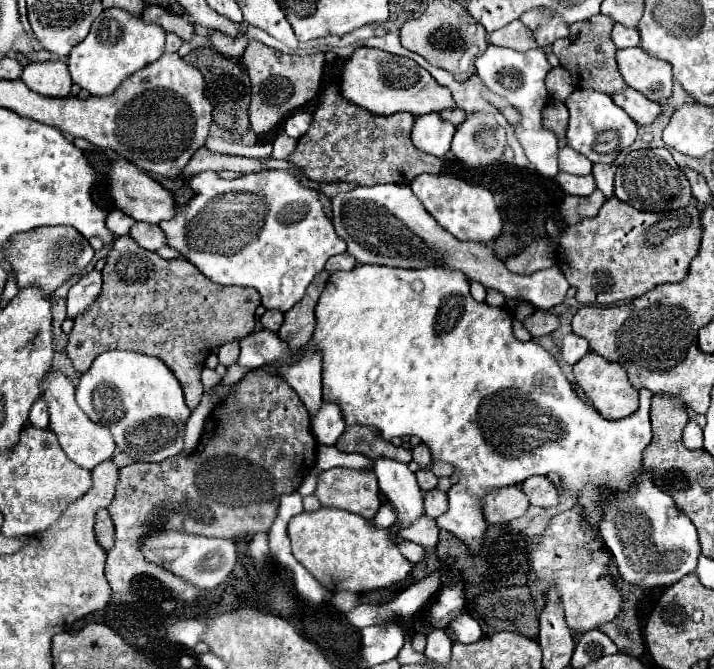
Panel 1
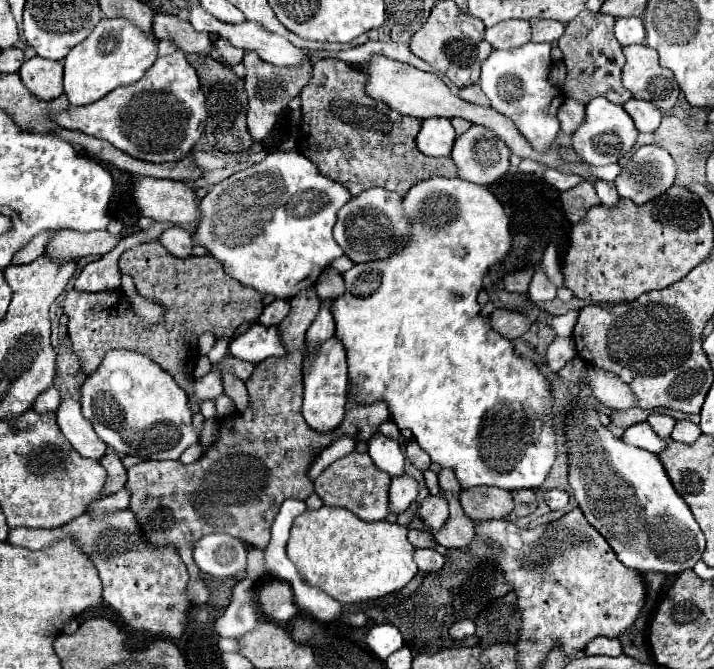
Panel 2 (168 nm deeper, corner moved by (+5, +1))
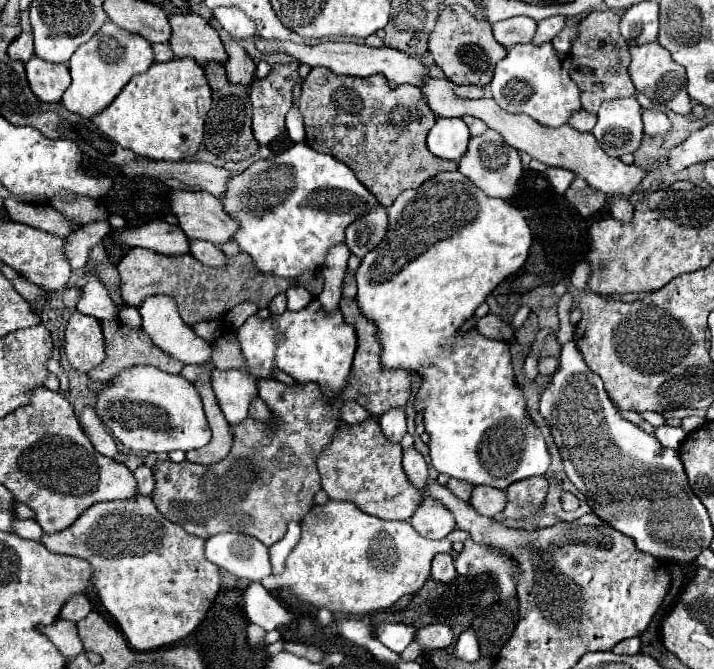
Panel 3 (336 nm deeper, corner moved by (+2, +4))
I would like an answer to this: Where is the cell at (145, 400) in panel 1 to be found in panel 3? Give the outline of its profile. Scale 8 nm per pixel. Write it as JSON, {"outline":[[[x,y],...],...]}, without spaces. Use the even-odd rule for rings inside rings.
{"outline":[[[131,366],[121,370],[117,378],[97,392],[95,412],[117,442],[133,452],[189,452],[211,440],[211,430],[197,388],[183,376],[167,374],[153,366]]]}

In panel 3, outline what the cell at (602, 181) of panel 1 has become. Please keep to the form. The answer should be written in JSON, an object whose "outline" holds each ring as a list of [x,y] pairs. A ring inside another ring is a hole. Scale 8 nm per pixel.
{"outline":[[[615,194],[609,198],[609,206],[611,206],[611,216],[621,220],[621,222],[629,222],[633,216],[633,204],[629,202],[629,198]]]}

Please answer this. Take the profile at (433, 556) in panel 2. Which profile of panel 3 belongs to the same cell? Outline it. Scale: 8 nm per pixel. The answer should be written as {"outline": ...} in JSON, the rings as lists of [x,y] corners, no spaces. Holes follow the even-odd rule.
{"outline":[[[437,554],[433,558],[433,568],[431,568],[431,578],[439,582],[451,582],[457,576],[457,570],[453,566],[451,554]]]}

